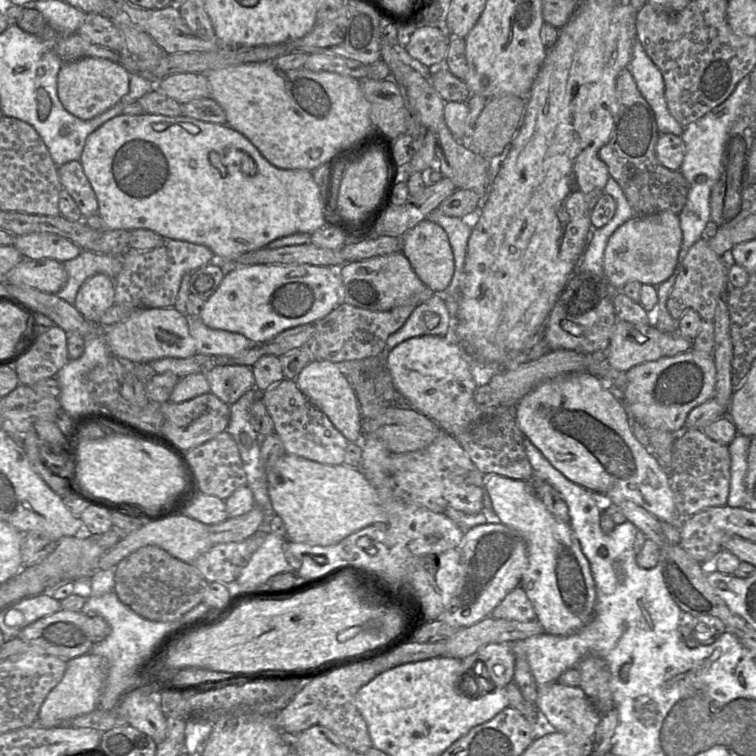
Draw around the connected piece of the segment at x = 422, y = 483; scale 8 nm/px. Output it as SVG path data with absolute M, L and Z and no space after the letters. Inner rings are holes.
M442 431L423 449L391 454L390 461L395 483L404 500L436 513L443 513L449 507L466 514L482 511L484 474L477 469L458 441L447 432Z

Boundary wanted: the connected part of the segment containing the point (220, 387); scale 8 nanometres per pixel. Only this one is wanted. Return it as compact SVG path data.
M246 365L217 366L204 375L210 392L228 405L234 404L246 392L255 389L252 368Z

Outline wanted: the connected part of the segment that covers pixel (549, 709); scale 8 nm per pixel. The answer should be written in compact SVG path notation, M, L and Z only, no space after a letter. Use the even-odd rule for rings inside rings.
M557 681L538 689L535 706L545 717L551 729L573 737L592 738L601 718L601 714L580 687L566 686Z

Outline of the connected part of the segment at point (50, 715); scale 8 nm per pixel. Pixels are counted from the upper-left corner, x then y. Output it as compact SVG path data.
M87 653L67 662L61 681L48 693L43 701L37 723L42 728L53 728L83 714L99 708L99 697L106 679L106 663L103 658Z

